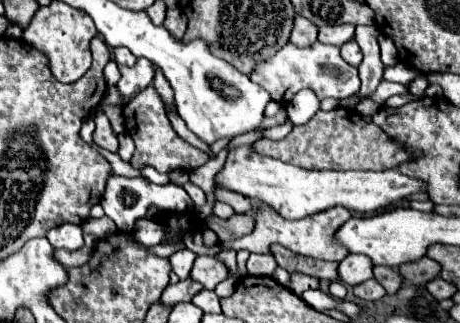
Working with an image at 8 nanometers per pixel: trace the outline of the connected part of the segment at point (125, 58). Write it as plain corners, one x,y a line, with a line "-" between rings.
125,47
113,49
113,59
115,59
119,65
127,65
127,67
133,67
135,61
137,61
137,57
135,57
129,49
125,49

